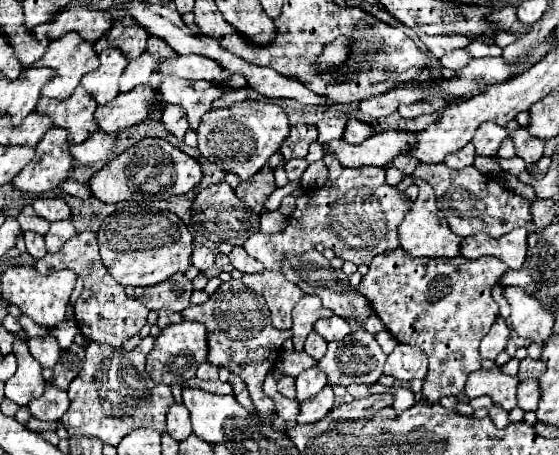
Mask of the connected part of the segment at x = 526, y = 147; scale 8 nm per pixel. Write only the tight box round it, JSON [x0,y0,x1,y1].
[513,127,543,169]

